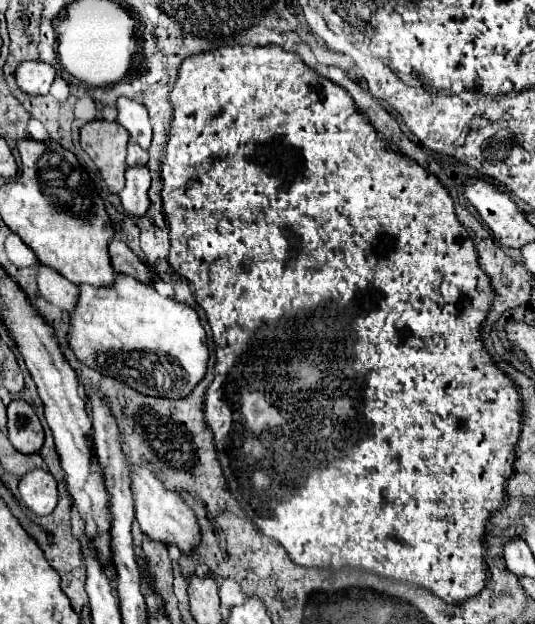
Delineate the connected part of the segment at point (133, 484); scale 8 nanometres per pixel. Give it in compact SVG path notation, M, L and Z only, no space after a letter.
M128 464L128 468L130 468L130 490L134 498L134 512L140 530L150 538L156 538L164 544L176 544L182 552L190 552L200 542L200 528L192 510L184 504L184 500L178 494L166 490L164 484L148 468L140 464Z

